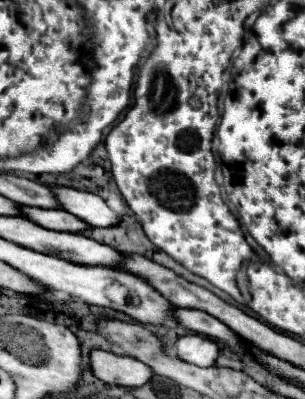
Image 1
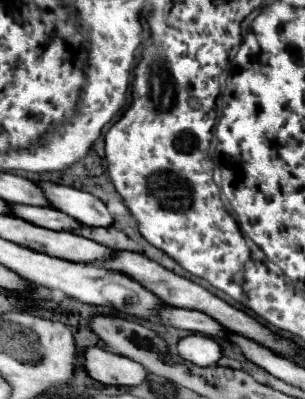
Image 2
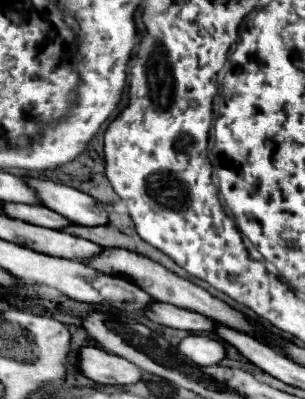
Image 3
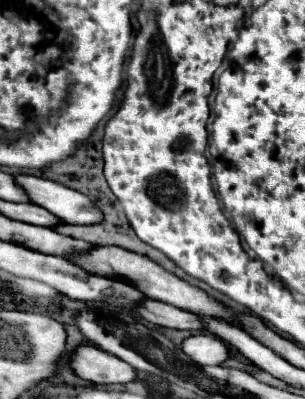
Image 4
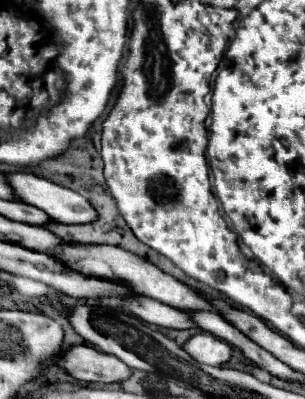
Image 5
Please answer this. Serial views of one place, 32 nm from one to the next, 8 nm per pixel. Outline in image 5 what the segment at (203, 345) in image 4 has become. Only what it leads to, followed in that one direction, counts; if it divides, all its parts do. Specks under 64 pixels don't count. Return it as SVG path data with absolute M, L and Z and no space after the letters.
M208 332L194 334L186 344L184 350L198 362L210 366L222 366L232 358L232 346Z

